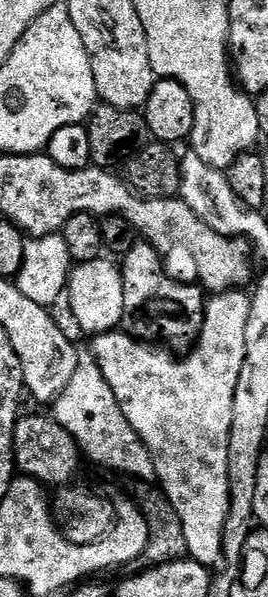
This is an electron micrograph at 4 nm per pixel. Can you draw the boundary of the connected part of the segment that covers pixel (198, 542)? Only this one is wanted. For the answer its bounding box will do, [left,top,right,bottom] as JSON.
[93,288,250,568]

